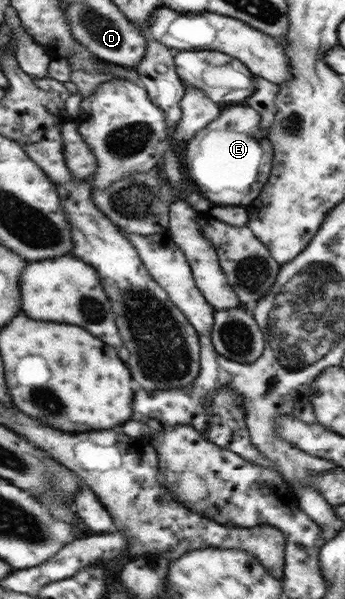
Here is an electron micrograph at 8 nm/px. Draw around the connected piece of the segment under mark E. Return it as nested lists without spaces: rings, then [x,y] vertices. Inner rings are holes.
[[[225,106],[218,118],[191,139],[191,148],[187,148],[187,168],[184,168],[182,146],[179,160],[182,172],[194,188],[199,188],[199,194],[207,198],[201,200],[201,204],[246,208],[257,198],[261,186],[269,178],[272,159],[271,143],[260,128],[260,121],[258,112],[249,106]]]

